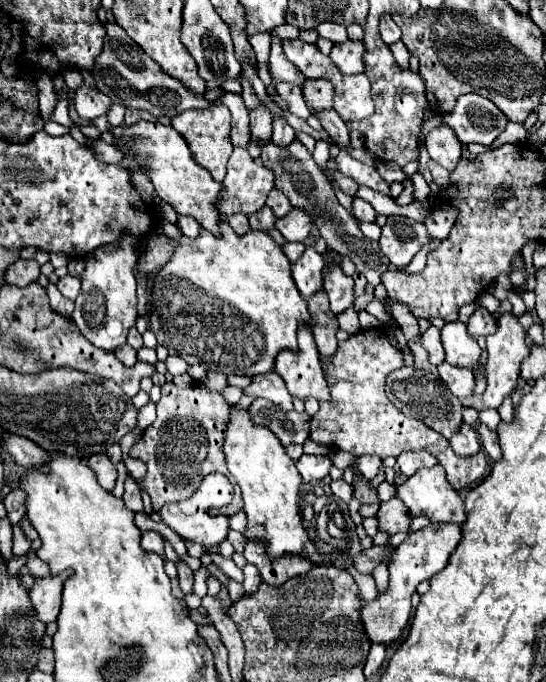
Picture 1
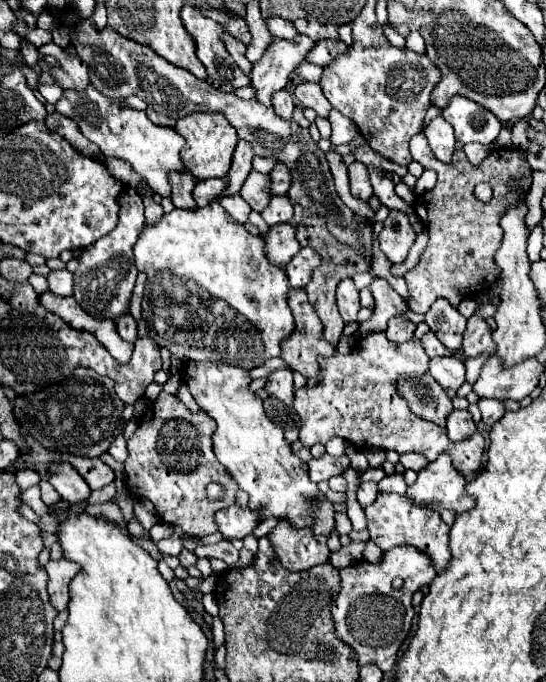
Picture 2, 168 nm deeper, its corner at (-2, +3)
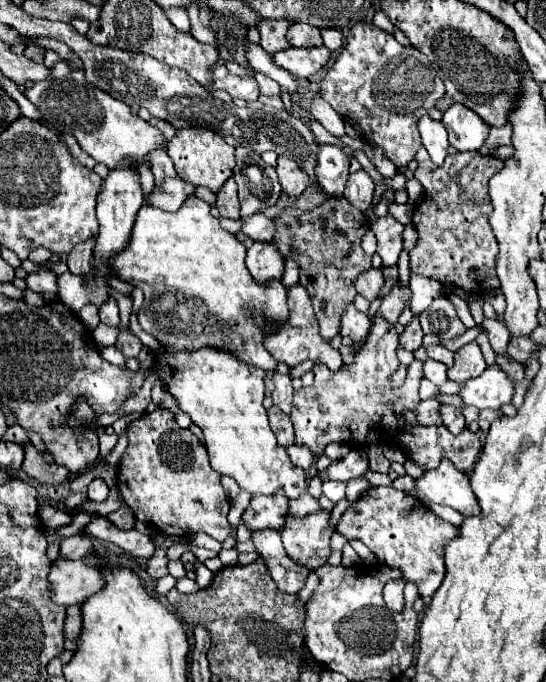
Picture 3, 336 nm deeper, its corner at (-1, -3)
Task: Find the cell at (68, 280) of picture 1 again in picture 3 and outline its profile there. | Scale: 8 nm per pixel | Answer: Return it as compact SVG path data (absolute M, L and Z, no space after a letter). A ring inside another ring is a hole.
M40 270L40 272L34 272L34 274L28 274L26 278L26 284L30 290L38 292L38 294L54 294L58 296L58 276L50 270Z

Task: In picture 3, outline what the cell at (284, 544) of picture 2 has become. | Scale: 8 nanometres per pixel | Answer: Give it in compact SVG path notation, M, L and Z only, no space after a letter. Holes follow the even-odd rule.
M320 510L316 514L308 514L306 518L288 518L286 526L280 530L286 554L306 566L320 568L328 562L330 556L330 512Z

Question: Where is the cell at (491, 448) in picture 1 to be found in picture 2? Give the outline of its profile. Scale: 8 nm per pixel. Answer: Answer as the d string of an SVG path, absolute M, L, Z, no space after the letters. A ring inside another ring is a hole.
M481 400L479 402L479 408L481 408L481 414L483 414L483 420L491 426L493 422L497 422L503 414L505 414L505 406L501 400Z

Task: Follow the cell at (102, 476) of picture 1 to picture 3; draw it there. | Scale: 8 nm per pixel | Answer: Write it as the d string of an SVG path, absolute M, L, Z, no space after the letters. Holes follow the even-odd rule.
M94 478L88 486L88 500L92 502L104 502L108 496L108 486L102 478Z

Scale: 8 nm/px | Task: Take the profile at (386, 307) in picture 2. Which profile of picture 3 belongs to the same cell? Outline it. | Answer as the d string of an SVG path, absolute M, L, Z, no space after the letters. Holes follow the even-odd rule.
M372 268L370 272L364 272L362 276L358 276L356 280L356 290L358 294L362 294L366 300L376 300L380 290L384 286L384 276L380 270Z

